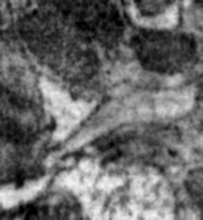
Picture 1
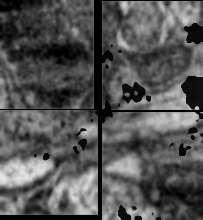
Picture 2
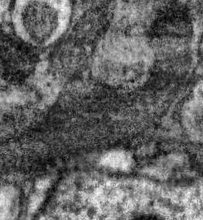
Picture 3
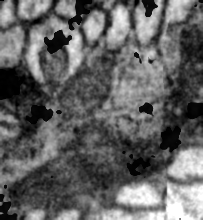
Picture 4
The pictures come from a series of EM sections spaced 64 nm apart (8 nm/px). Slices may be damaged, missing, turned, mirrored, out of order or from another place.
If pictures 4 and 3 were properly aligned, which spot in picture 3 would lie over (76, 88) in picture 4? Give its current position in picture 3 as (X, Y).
(61, 53)

